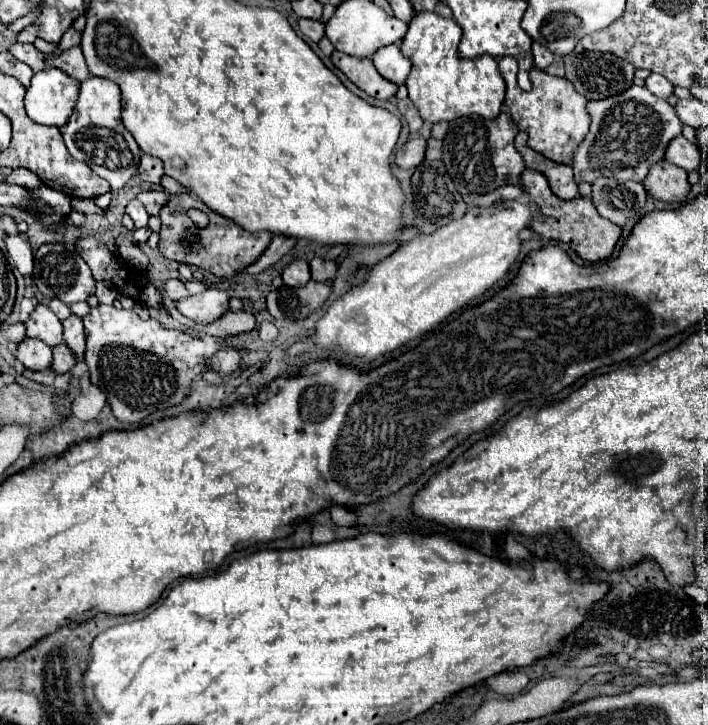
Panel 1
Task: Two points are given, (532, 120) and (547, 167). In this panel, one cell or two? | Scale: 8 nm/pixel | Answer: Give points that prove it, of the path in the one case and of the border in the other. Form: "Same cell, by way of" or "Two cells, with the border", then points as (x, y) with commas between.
Two cells, with the border (519, 131), (526, 131), (528, 133), (527, 143), (532, 150), (543, 154), (546, 158), (558, 164), (571, 166)

